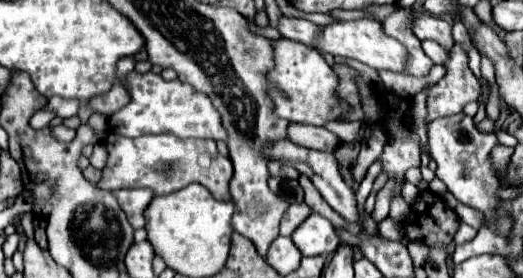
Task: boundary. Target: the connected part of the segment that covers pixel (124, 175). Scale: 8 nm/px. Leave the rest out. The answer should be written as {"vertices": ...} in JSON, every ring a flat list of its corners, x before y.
{"vertices":[[109,134,103,142,109,152,107,164,102,170,99,188,117,190,117,188,149,188,155,196,171,194,185,188,191,182,205,186,213,198,229,202,229,180,233,178,233,164,229,158,221,156,217,144,213,140,187,138,181,140,169,134,157,136,139,136,137,140,129,140,125,136]]}

